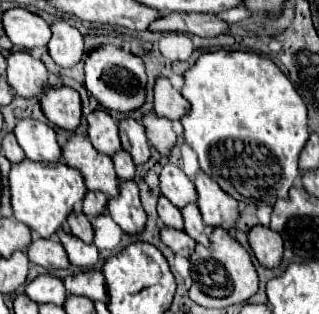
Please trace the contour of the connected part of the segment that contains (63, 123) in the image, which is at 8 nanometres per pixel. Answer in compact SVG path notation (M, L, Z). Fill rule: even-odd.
M68 86L48 88L42 96L42 112L44 116L62 130L74 132L82 122L82 104L76 90Z

